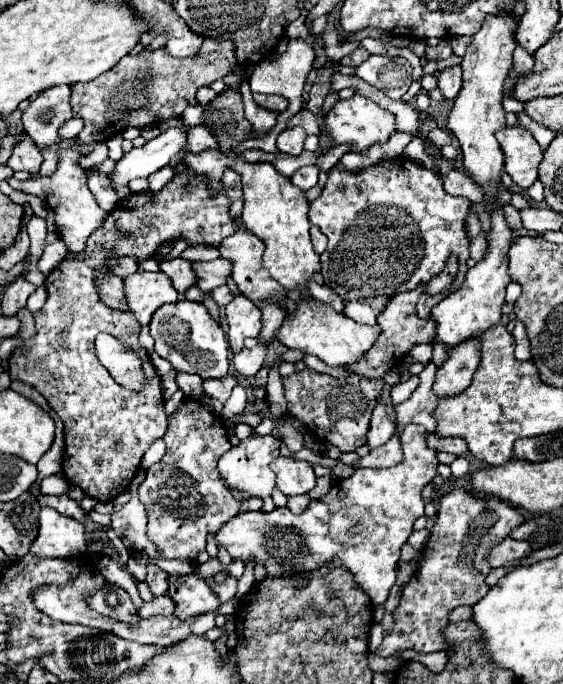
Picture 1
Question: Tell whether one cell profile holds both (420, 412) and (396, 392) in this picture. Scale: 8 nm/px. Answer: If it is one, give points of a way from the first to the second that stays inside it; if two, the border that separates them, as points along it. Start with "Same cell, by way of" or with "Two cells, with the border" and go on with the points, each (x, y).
Two cells, with the border (395, 406), (400, 405), (401, 403), (403, 403), (403, 401), (406, 401), (411, 396), (411, 393), (417, 388), (418, 376)

